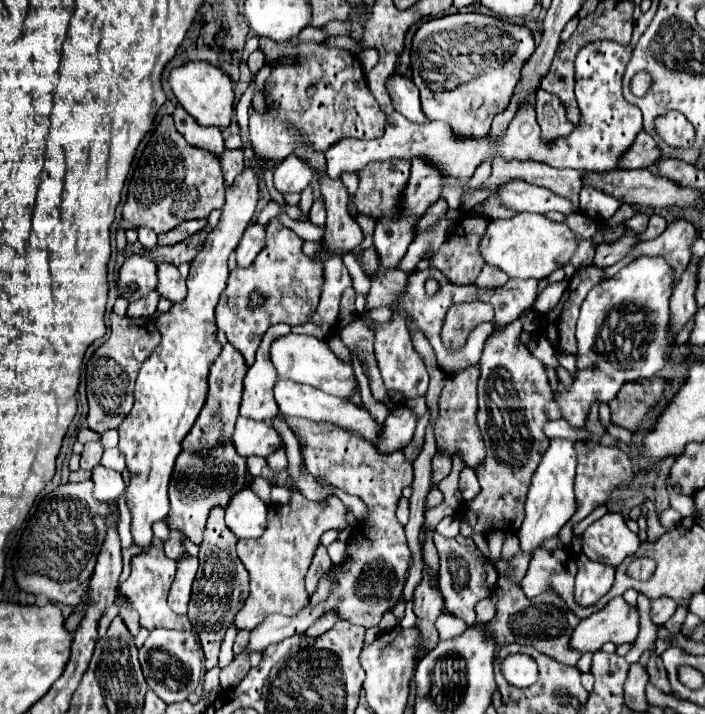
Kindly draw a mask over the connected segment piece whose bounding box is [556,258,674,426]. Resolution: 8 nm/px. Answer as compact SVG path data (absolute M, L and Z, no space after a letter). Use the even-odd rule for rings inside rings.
M638 258L590 290L576 326L578 374L570 390L564 386L556 390L562 416L572 426L584 426L590 404L600 396L616 396L624 382L652 378L664 368L674 342L674 338L666 336L672 276L674 272L666 260Z

